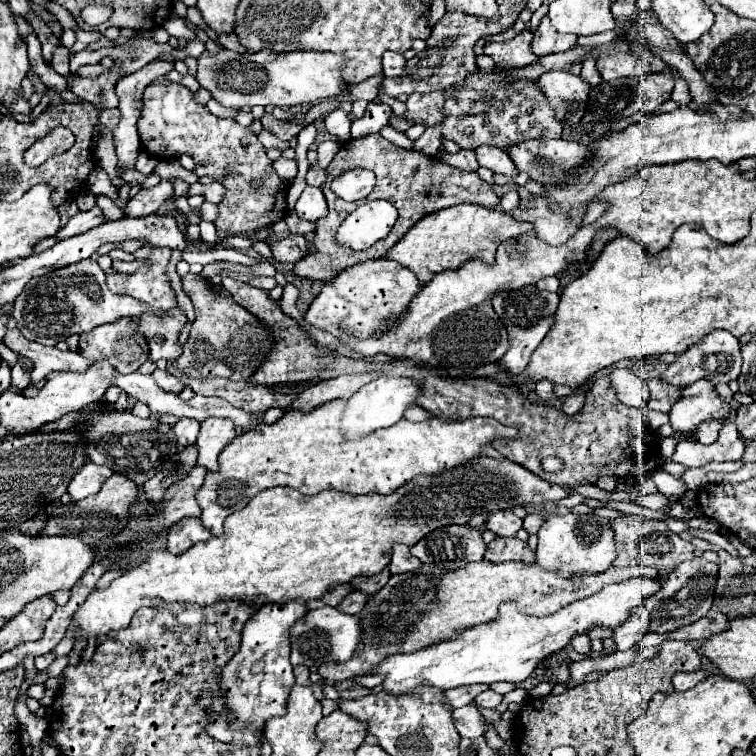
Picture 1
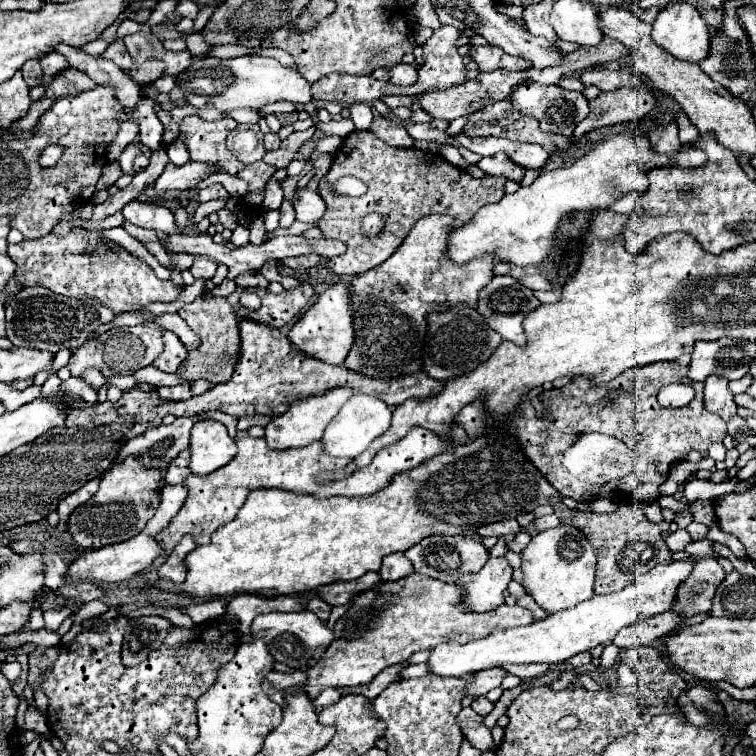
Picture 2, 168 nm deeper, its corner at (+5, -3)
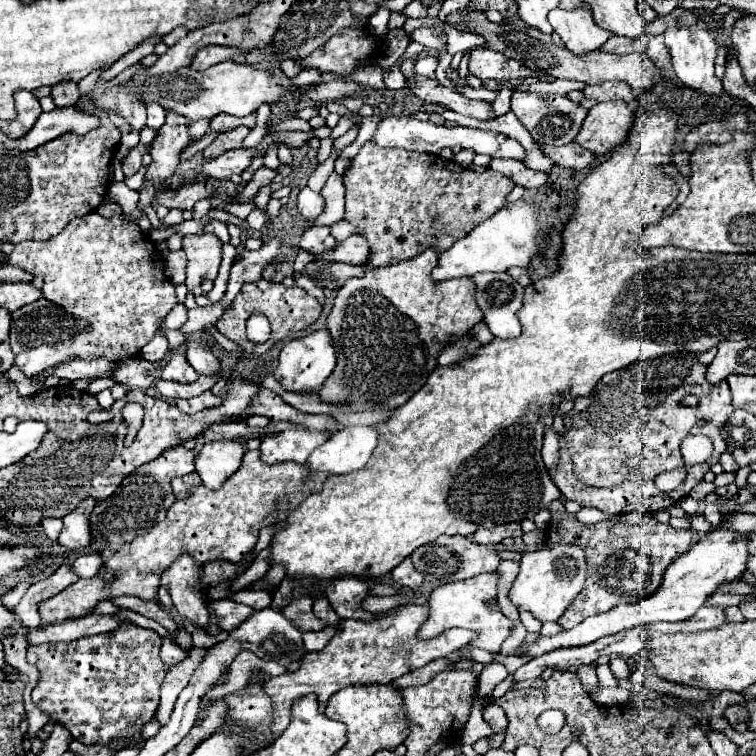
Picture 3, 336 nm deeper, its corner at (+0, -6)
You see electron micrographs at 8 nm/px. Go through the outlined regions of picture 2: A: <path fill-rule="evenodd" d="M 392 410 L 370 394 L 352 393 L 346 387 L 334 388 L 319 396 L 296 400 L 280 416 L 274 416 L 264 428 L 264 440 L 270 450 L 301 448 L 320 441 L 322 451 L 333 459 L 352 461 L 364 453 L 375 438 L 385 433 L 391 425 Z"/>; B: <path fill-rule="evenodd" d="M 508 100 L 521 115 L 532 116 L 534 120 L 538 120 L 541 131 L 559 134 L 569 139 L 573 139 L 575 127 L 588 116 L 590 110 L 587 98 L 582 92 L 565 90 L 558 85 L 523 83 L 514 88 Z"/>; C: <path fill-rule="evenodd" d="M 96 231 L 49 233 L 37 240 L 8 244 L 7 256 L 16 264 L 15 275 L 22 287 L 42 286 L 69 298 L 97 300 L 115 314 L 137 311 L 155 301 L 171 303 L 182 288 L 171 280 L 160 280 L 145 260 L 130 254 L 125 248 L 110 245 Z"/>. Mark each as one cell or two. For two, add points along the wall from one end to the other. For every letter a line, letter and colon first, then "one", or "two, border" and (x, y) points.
A: two, border (353, 394), (324, 428), (320, 440)
B: one
C: one

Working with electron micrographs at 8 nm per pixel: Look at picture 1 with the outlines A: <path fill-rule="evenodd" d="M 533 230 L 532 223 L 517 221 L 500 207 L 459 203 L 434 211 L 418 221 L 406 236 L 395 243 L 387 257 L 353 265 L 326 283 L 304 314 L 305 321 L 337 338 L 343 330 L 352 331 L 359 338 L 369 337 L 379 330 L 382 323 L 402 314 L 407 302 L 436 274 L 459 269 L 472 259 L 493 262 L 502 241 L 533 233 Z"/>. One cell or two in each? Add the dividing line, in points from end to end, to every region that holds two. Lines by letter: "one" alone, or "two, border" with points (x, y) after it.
A: two, border (386, 258), (391, 257), (405, 265), (422, 285)

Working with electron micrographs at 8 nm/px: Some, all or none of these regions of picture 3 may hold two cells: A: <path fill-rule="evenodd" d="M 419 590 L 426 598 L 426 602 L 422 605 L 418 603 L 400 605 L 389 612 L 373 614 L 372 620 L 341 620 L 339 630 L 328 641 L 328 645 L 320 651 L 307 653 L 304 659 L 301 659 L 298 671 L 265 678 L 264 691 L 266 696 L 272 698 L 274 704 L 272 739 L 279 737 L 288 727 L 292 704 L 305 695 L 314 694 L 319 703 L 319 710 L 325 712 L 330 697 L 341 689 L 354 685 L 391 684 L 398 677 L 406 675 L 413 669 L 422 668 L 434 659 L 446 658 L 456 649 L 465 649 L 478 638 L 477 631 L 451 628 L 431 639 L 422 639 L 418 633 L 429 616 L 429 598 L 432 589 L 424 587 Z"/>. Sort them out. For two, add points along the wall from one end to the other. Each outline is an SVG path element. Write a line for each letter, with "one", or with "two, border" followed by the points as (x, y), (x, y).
A: one

